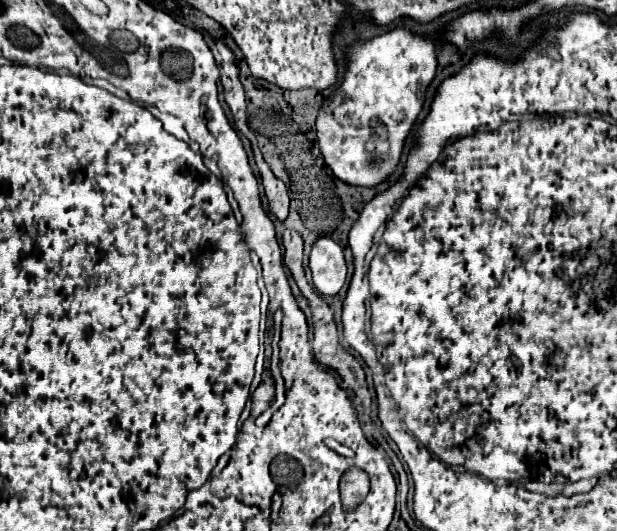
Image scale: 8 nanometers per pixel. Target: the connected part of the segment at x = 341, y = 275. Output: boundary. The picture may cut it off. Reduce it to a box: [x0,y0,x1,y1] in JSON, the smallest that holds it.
[310,238,346,294]

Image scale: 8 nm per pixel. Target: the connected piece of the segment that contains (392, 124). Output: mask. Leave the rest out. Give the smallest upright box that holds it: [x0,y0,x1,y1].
[316,30,436,188]

